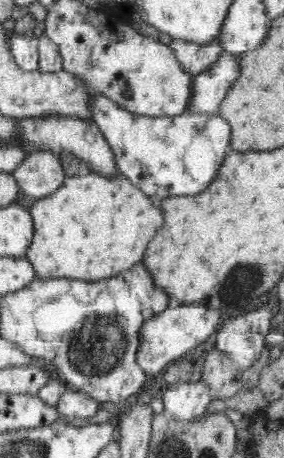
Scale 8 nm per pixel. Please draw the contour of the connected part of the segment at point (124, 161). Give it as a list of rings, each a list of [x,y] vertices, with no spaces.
[[[101,96],[95,100],[96,125],[111,148],[114,170],[129,177],[146,194],[160,200],[168,197],[191,197],[204,192],[218,177],[228,152],[232,149],[233,128],[220,115],[201,114],[193,109],[182,116],[141,117]]]

